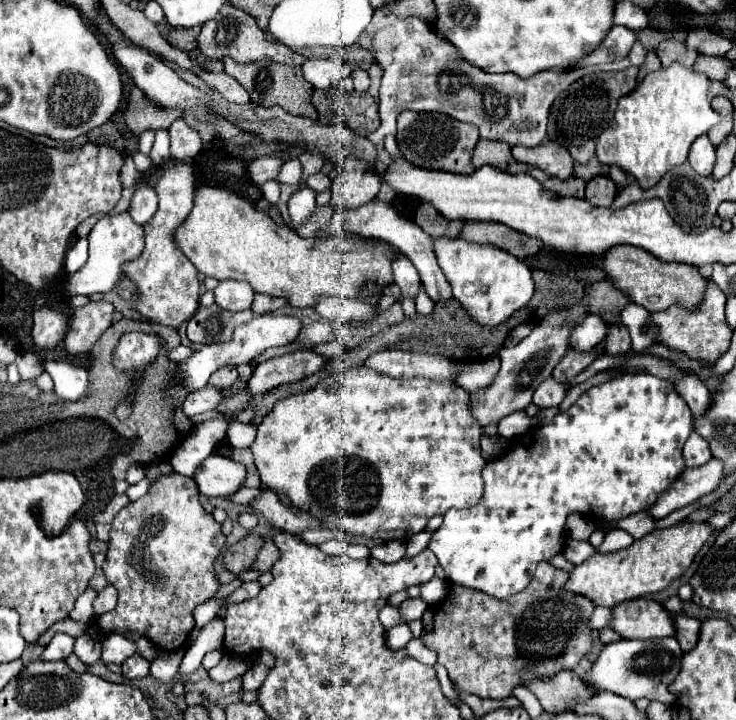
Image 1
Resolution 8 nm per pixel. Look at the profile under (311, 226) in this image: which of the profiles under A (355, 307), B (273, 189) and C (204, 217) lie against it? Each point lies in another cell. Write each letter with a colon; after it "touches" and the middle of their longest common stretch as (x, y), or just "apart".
A: apart
B: apart
C: touches (304, 238)

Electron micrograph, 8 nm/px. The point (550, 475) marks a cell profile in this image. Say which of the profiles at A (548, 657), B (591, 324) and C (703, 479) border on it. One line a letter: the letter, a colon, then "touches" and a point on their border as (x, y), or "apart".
A: touches (526, 586)
B: apart
C: touches (667, 489)

